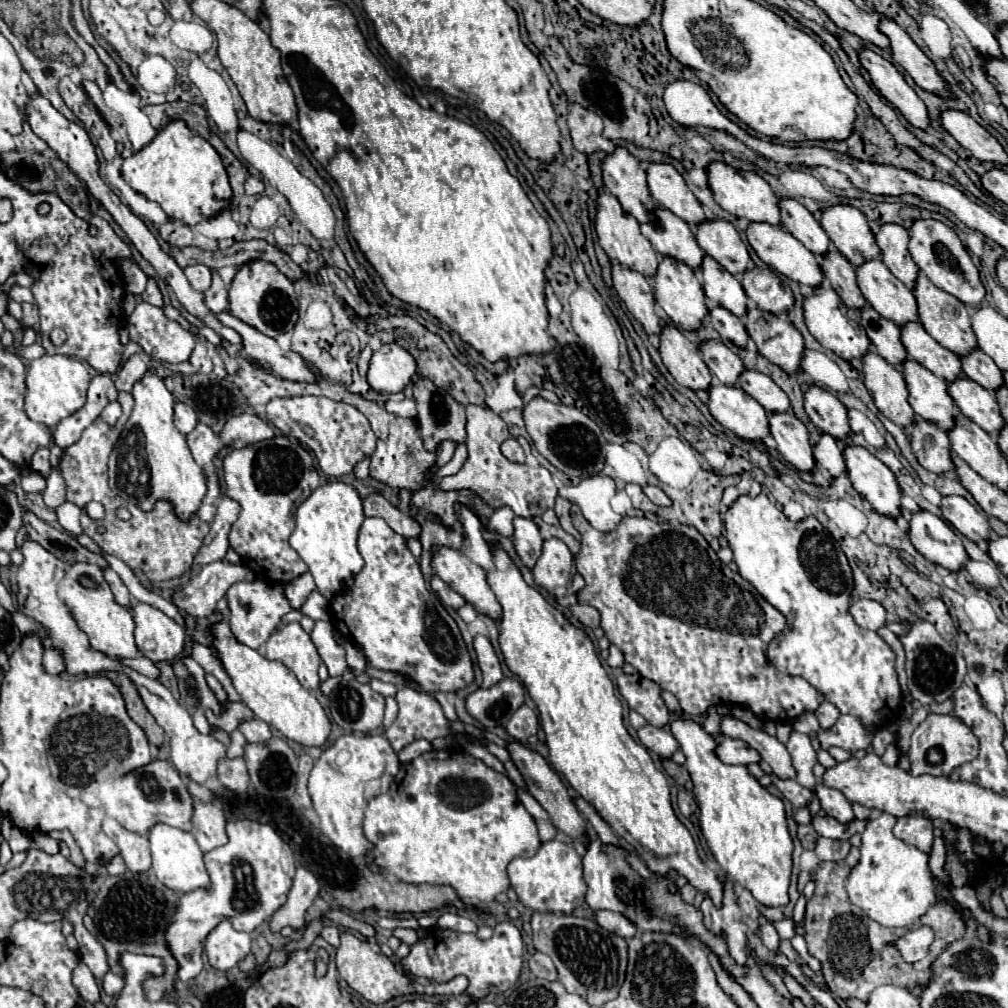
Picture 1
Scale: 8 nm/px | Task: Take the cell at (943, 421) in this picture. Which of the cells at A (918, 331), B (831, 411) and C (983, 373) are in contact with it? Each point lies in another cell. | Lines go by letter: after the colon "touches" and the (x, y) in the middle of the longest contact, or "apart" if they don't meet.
A: touches (927, 368)
B: apart
C: apart

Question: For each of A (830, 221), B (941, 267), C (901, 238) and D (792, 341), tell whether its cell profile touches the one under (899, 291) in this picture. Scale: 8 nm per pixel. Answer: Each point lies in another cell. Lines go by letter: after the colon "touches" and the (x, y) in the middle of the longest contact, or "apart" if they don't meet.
A: touches (865, 261)
B: apart
C: touches (893, 274)
D: apart

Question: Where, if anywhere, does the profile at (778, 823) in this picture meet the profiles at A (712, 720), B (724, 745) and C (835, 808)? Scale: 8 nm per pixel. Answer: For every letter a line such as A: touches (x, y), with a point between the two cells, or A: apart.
A: touches (709, 732)
B: touches (722, 760)
C: apart

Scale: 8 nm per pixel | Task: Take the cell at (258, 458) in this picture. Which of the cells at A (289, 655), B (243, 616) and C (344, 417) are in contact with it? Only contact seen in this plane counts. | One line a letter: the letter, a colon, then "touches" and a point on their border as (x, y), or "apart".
A: apart
B: touches (271, 582)
C: touches (300, 443)

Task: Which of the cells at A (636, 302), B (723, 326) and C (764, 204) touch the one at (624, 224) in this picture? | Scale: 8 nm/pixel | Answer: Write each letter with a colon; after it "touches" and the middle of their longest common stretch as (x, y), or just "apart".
A: touches (630, 268)
B: apart
C: apart

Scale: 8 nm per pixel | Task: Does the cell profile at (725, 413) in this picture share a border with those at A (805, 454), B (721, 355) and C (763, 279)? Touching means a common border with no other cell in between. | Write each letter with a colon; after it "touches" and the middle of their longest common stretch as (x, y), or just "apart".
A: touches (767, 424)
B: touches (725, 384)
C: apart

